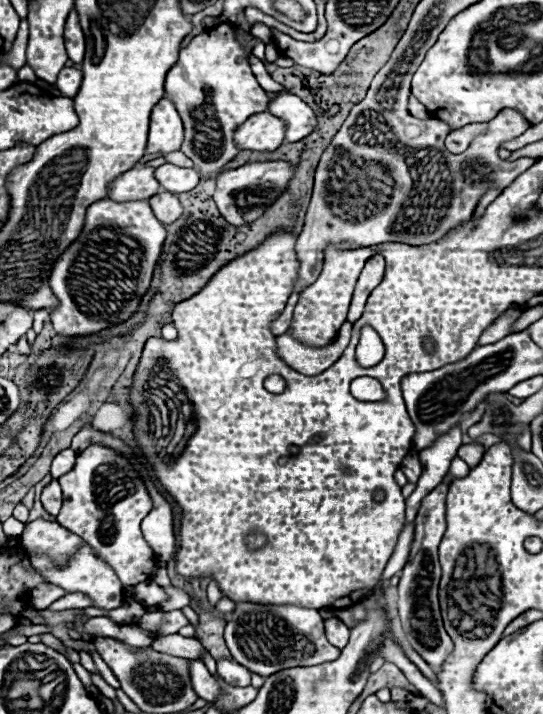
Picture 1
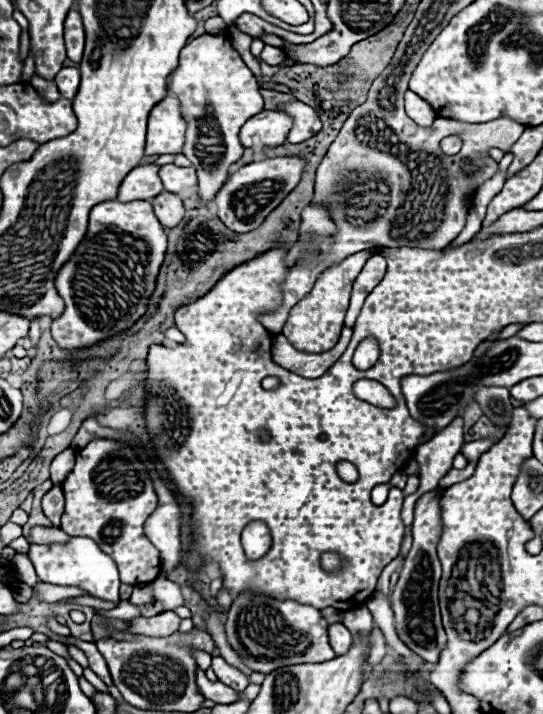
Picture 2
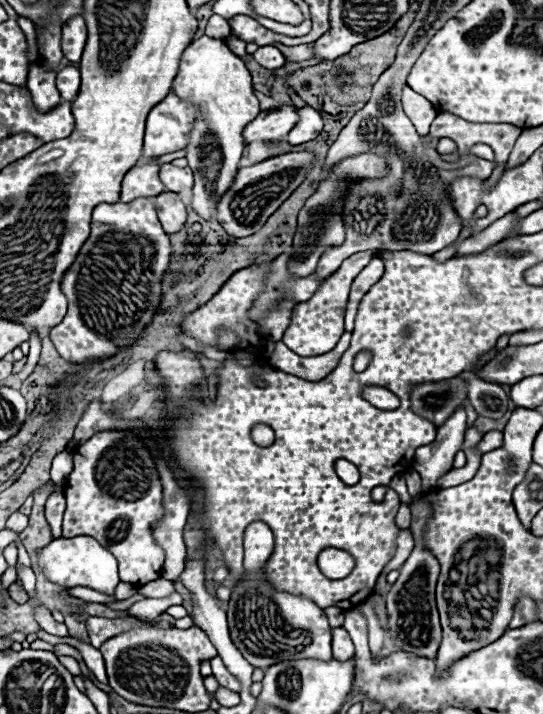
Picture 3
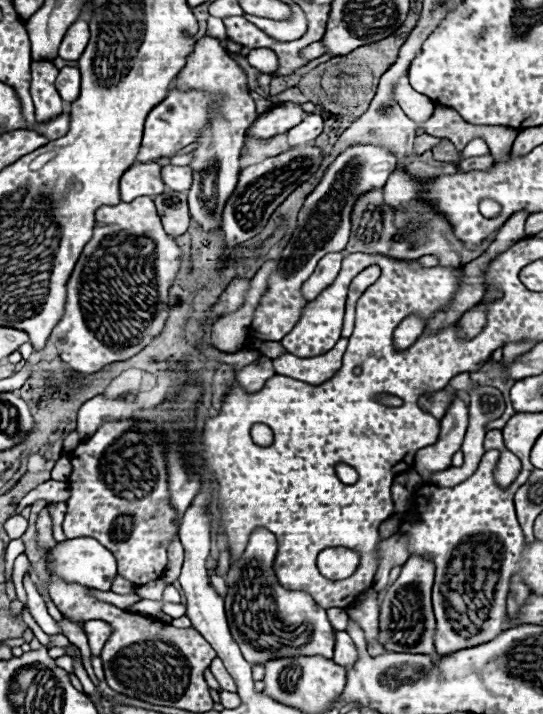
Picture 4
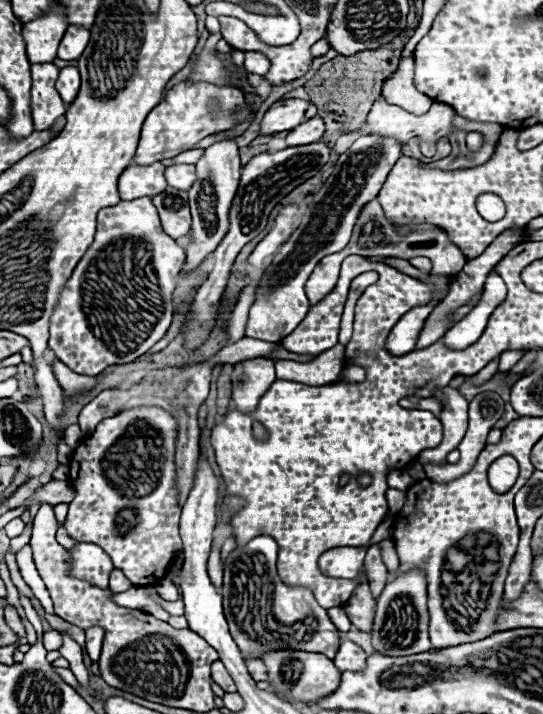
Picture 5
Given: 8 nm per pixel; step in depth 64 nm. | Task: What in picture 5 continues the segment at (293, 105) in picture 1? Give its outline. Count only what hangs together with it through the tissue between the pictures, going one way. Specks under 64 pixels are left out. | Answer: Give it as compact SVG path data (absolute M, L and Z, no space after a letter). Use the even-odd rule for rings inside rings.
M314 116L306 122L302 122L300 126L292 128L286 136L286 142L288 146L306 146L306 144L312 144L312 142L318 142L324 134L324 122L320 116Z

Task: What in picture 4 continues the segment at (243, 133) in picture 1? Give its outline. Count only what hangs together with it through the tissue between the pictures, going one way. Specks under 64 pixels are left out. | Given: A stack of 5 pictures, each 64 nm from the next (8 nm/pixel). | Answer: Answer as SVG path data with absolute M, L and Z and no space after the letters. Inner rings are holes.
M282 102L256 118L254 126L248 128L248 138L266 140L278 134L286 134L290 128L298 126L302 118L304 118L304 110L300 108L300 104Z

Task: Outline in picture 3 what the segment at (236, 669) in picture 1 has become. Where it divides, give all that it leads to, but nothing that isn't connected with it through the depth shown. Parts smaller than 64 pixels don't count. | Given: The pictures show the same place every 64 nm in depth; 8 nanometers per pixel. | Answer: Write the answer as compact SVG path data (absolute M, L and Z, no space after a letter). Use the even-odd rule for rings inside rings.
M216 656L216 658L212 658L212 674L216 676L216 680L220 682L220 686L224 686L224 688L228 688L228 690L236 690L236 692L240 692L242 690L242 684L240 684L240 680L234 676L234 674L230 674L228 672L228 668L222 664L222 660Z

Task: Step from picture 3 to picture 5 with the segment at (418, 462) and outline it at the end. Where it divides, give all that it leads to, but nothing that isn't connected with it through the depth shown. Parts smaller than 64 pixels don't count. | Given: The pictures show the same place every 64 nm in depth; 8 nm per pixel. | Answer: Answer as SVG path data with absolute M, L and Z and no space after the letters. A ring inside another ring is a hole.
M450 386L440 388L438 392L434 392L434 396L442 402L440 420L444 426L444 436L442 436L440 446L436 446L432 450L422 450L418 454L418 462L442 466L442 464L446 464L446 456L458 448L458 444L462 442L462 438L466 434L468 402L456 388L450 388Z

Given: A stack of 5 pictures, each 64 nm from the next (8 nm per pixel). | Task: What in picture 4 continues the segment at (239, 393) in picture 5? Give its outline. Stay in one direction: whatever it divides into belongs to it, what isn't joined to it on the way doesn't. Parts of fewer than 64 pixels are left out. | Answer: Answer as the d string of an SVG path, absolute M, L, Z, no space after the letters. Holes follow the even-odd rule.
M262 356L262 358L258 358L256 362L240 368L238 374L240 374L238 380L240 380L240 384L242 384L242 388L244 388L246 392L258 392L260 388L264 388L266 380L274 374L272 360L266 358L266 356Z

